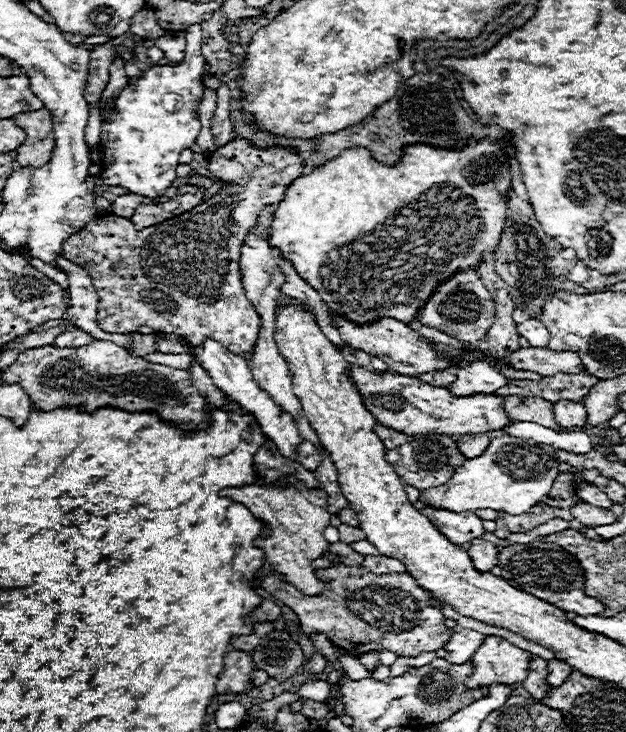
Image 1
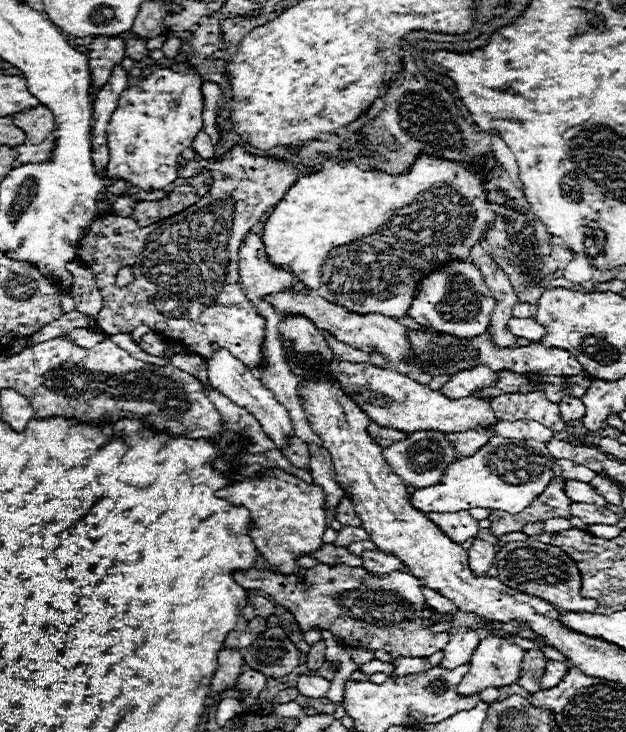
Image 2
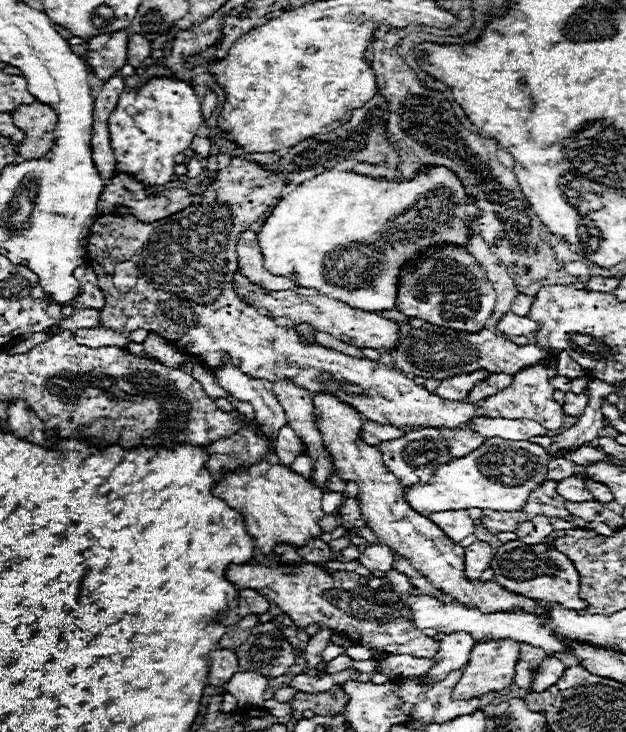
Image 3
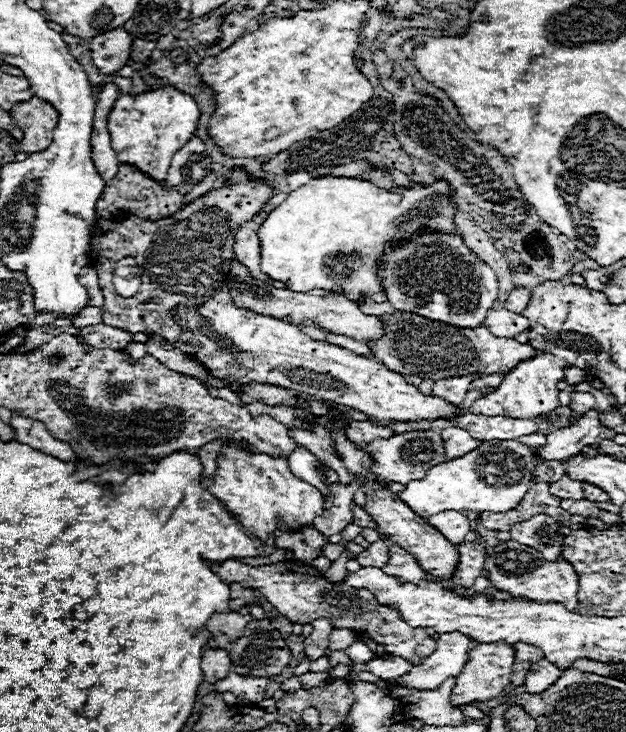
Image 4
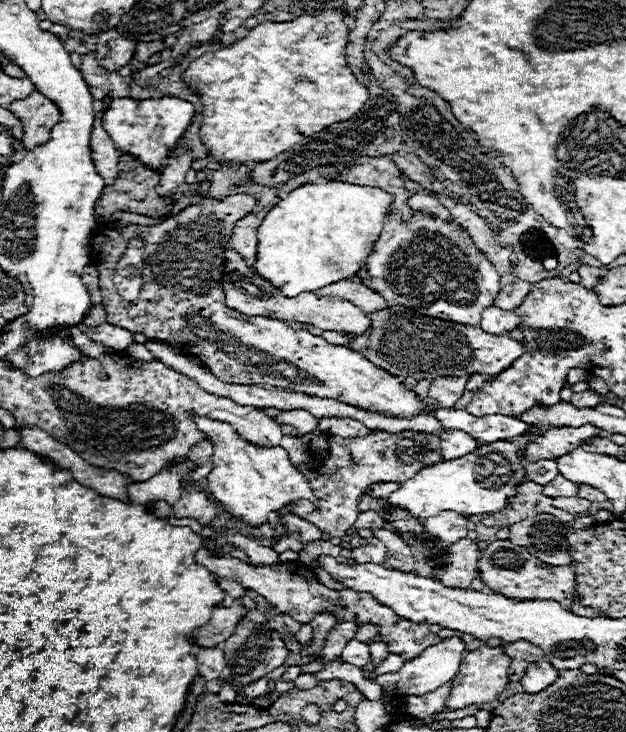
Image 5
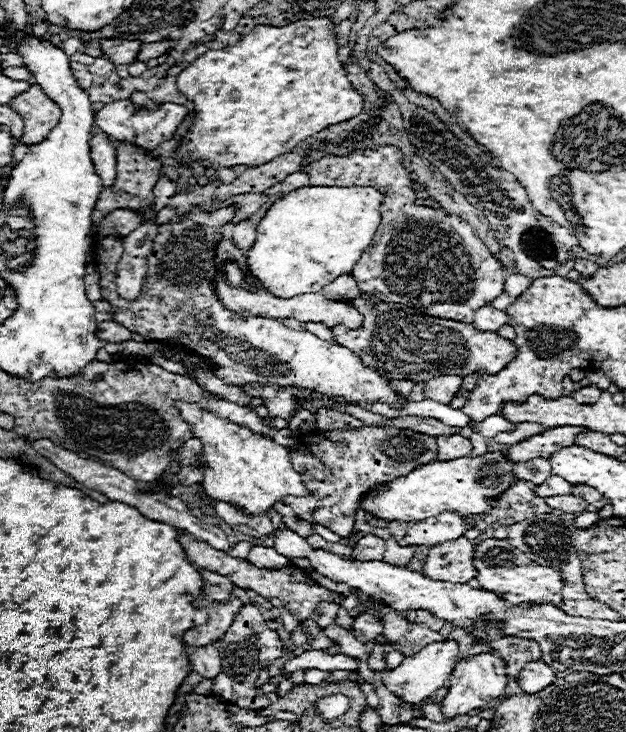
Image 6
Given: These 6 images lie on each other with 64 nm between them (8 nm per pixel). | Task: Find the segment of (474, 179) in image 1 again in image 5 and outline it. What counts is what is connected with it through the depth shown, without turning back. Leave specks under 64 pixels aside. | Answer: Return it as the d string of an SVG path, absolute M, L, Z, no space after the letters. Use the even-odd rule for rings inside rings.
M306 182L280 200L258 228L256 272L286 296L314 292L340 280L358 280L358 272L382 234L394 196L350 182ZM420 192L420 194L412 194L408 198L408 206L414 208L416 212L428 212L434 218L440 220L450 220L450 212L448 208L436 198L434 192Z

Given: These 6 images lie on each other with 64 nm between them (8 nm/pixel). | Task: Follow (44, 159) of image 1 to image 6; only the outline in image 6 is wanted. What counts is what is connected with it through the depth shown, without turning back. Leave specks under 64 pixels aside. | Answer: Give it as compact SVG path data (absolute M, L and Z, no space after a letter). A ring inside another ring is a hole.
M32 84L28 92L16 96L10 102L10 108L14 108L14 112L18 112L24 120L24 134L20 142L26 146L42 142L60 120L58 104L50 100L38 84Z

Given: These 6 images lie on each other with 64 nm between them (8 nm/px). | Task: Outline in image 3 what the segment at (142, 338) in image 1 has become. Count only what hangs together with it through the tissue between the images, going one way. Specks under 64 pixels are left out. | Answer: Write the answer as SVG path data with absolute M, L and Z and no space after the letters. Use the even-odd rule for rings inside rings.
M150 332L148 338L142 342L144 352L148 352L152 358L156 358L162 364L170 364L170 368L180 368L182 362L186 360L186 356L168 340L164 340L162 336Z

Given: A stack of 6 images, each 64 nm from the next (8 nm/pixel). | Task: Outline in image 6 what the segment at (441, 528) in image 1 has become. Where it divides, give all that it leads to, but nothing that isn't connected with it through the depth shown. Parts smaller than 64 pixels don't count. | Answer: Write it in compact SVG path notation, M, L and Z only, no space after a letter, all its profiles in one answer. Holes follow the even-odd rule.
M442 512L438 516L426 518L422 522L412 524L406 530L406 538L400 540L400 546L434 546L446 540L456 540L460 536L464 536L466 532L466 524L464 518L460 518L454 512Z

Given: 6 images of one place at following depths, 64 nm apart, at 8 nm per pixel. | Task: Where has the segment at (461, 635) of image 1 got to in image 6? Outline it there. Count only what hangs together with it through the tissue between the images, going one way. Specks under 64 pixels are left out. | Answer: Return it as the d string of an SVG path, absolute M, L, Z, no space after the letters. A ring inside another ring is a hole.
M444 640L444 642L436 642L436 644L428 644L426 648L422 648L422 652L418 652L416 656L408 656L404 658L404 662L394 668L392 672L384 672L382 674L382 684L398 698L402 698L408 704L418 704L418 700L424 700L426 696L430 696L432 692L436 692L438 688L444 686L444 682L452 676L454 668L458 664L458 642L454 640Z

